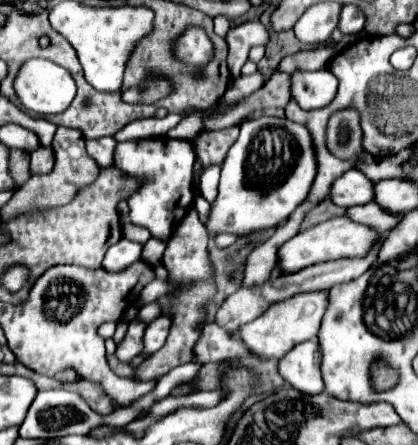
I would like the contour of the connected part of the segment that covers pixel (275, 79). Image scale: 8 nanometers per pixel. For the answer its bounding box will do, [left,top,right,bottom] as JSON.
[202,72,292,130]

